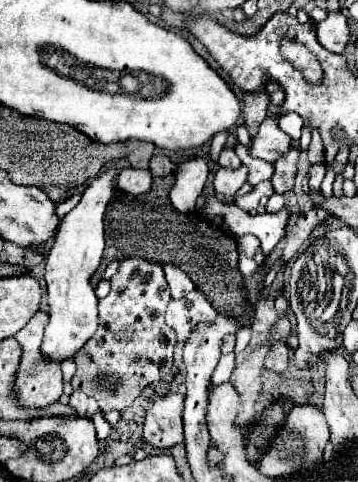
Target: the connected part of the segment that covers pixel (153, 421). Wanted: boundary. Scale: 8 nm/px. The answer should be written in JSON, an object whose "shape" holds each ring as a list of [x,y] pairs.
{"shape":[[[178,393],[156,399],[146,411],[142,441],[154,449],[170,449],[182,443],[182,405],[184,397]]]}

